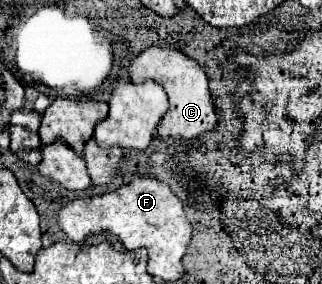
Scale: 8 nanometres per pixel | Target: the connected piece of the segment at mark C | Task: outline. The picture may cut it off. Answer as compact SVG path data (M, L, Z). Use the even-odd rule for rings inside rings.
M148 47L140 55L136 55L128 67L130 79L134 83L142 83L144 79L154 79L164 87L168 93L170 109L162 117L158 125L158 135L160 137L178 137L178 139L196 139L204 131L210 131L216 125L216 113L214 105L210 99L210 89L208 89L208 77L202 71L202 67L186 57L182 51L176 49L162 49L162 47Z

